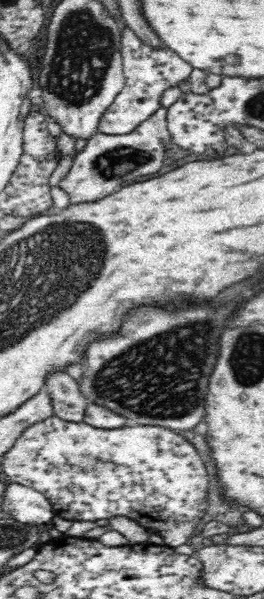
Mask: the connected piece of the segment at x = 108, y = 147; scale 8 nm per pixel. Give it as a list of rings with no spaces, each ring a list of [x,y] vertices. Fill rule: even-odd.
[[[159,107],[147,120],[128,134],[96,133],[86,139],[82,150],[74,156],[69,173],[58,184],[69,194],[73,204],[97,201],[117,192],[123,184],[133,184],[133,178],[155,174],[163,164],[165,148],[172,142],[166,122],[167,109]]]

